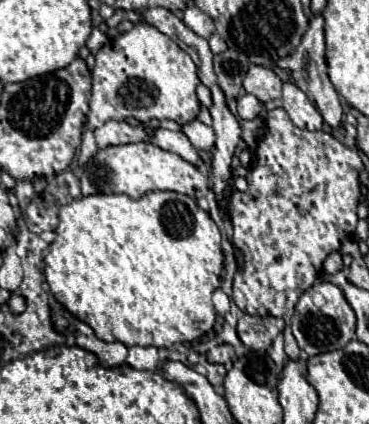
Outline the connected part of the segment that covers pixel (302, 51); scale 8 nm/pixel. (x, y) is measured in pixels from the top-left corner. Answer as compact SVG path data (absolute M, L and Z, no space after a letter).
M316 16L310 20L310 28L308 32L302 36L302 42L298 44L298 48L294 50L294 54L290 54L288 58L288 70L292 74L292 80L296 82L296 86L310 98L310 102L318 108L318 112L322 114L322 118L332 126L332 128L340 128L340 120L342 120L342 104L338 98L338 92L334 90L328 72L326 72L326 46L324 46L324 18Z

